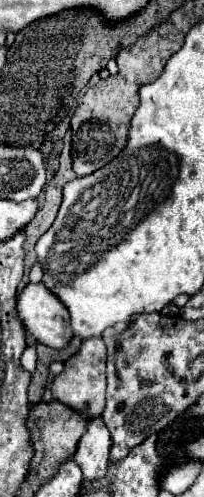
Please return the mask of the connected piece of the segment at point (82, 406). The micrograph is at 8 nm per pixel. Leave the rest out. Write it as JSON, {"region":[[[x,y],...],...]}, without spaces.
{"region":[[[85,339],[81,343],[81,349],[65,361],[63,373],[59,373],[51,383],[53,397],[67,405],[69,409],[77,411],[83,419],[95,419],[101,417],[105,411],[105,389],[107,389],[107,377],[105,377],[105,343],[103,339]]]}

